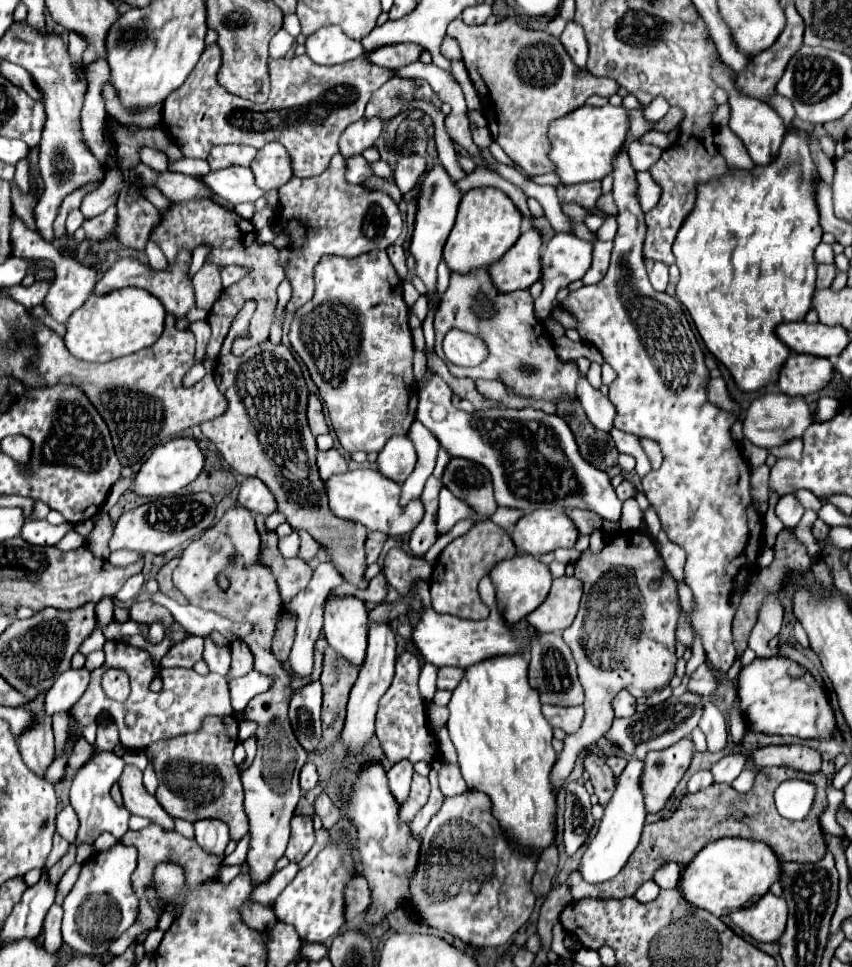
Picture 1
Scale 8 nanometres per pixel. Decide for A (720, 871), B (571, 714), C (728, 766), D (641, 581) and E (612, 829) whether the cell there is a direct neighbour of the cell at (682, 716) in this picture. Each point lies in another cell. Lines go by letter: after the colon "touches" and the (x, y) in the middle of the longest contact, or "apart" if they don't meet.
A: apart
B: apart
C: apart
D: touches (610, 727)
E: touches (636, 758)

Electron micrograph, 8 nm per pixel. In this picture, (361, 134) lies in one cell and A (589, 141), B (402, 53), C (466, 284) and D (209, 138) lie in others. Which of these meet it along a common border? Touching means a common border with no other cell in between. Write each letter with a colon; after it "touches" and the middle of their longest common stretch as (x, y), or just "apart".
A: apart
B: apart
C: apart
D: touches (345, 129)

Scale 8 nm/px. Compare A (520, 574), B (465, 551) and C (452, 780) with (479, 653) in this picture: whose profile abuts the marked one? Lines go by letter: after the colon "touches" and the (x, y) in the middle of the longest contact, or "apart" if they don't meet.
A: touches (497, 605)
B: touches (458, 615)
C: apart

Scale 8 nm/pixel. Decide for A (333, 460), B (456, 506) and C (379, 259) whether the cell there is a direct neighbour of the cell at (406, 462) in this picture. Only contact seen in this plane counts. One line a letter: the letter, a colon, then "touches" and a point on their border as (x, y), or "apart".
A: apart
B: apart
C: touches (391, 437)

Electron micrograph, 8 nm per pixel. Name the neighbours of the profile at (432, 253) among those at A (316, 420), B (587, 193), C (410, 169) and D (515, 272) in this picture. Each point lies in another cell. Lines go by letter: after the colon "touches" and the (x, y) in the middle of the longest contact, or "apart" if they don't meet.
A: apart
B: apart
C: touches (423, 176)
D: apart

